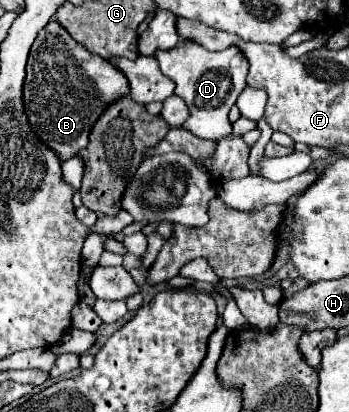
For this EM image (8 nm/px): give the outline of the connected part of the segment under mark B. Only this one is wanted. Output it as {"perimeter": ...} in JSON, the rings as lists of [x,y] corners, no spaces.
{"perimeter":[[[57,21],[45,25],[37,35],[25,71],[23,105],[27,107],[27,119],[39,139],[43,139],[43,145],[51,147],[63,161],[87,147],[95,119],[111,101],[129,93],[129,83],[123,79],[123,73],[87,51]]]}

